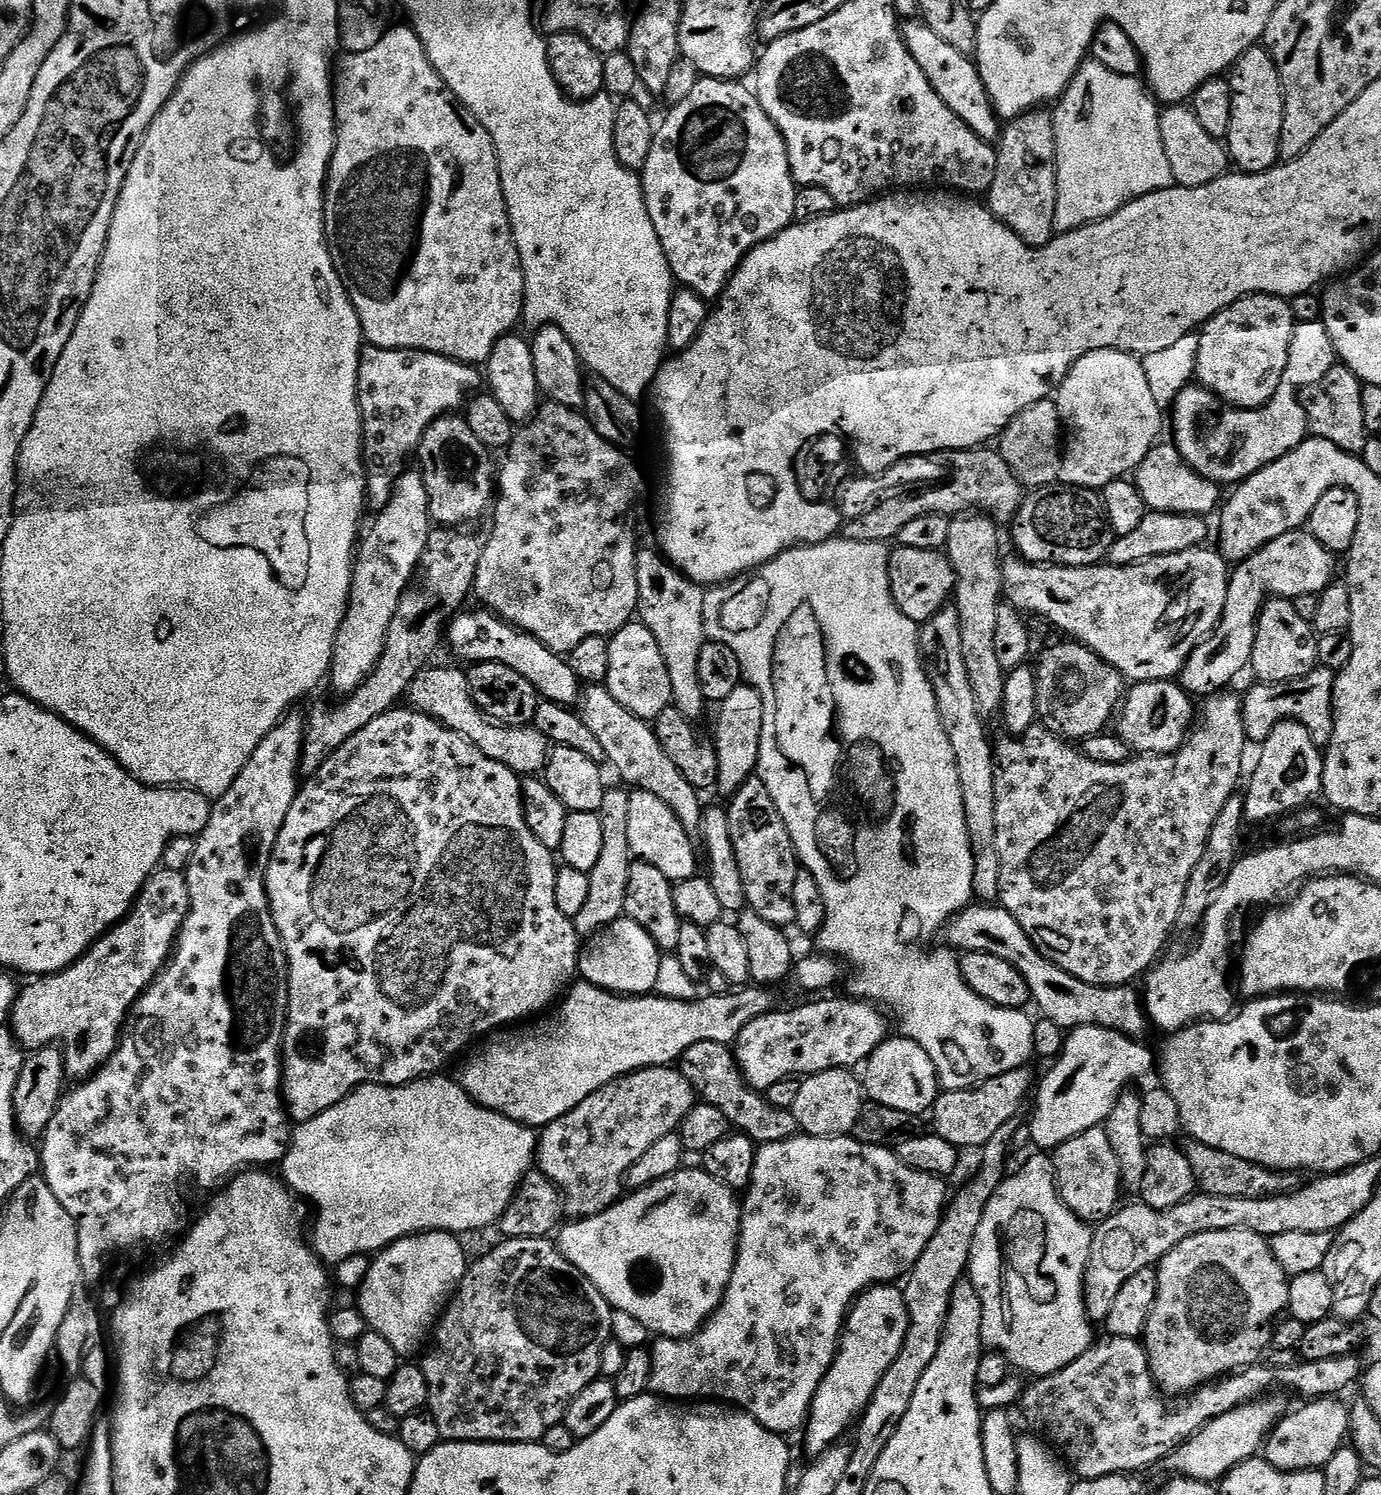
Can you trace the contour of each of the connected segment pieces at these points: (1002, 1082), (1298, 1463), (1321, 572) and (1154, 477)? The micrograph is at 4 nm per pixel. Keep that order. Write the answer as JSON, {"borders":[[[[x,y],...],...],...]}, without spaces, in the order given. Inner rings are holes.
{"borders":[[[[1028,1066],[1015,1068],[1001,1076],[981,1080],[974,1088],[963,1088],[953,1092],[941,1091],[930,1109],[931,1131],[935,1135],[946,1138],[946,1142],[950,1142],[961,1150],[967,1150],[967,1148],[982,1149],[984,1144],[989,1142],[990,1138],[1001,1129],[1004,1122],[1021,1113],[1028,1091],[1030,1091],[1030,1096],[1034,1088],[1030,1069],[1031,1067]]],[[[1325,1398],[1322,1400],[1310,1400],[1301,1403],[1301,1408],[1296,1408],[1283,1415],[1275,1424],[1274,1429],[1267,1435],[1266,1443],[1262,1448],[1263,1459],[1268,1461],[1283,1472],[1311,1472],[1323,1470],[1326,1462],[1334,1458],[1334,1454],[1349,1439],[1349,1405],[1340,1398]]],[[[1307,530],[1293,532],[1290,536],[1276,538],[1262,550],[1258,550],[1248,560],[1243,560],[1235,565],[1230,576],[1230,591],[1226,598],[1224,612],[1220,616],[1220,623],[1206,637],[1201,644],[1190,654],[1190,658],[1184,663],[1184,669],[1180,671],[1178,683],[1185,692],[1196,698],[1207,698],[1215,693],[1225,691],[1228,684],[1243,668],[1247,669],[1252,663],[1252,651],[1254,650],[1254,638],[1256,637],[1256,621],[1260,619],[1262,601],[1265,597],[1295,598],[1302,594],[1319,594],[1333,583],[1336,572],[1336,564],[1333,553],[1327,552]]],[[[1157,443],[1156,447],[1150,450],[1150,454],[1146,454],[1146,458],[1134,473],[1134,483],[1142,494],[1145,509],[1203,518],[1208,516],[1207,512],[1215,513],[1222,504],[1221,485],[1190,467],[1175,443],[1164,443]]]]}

